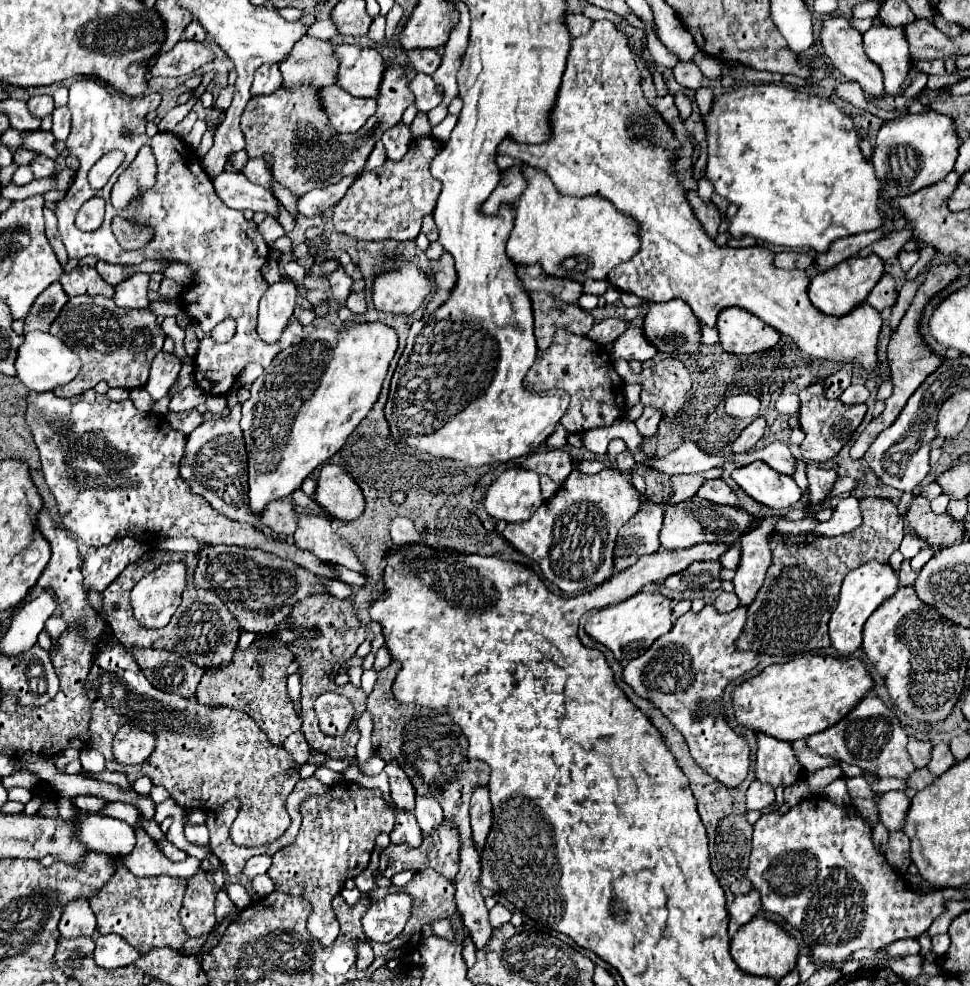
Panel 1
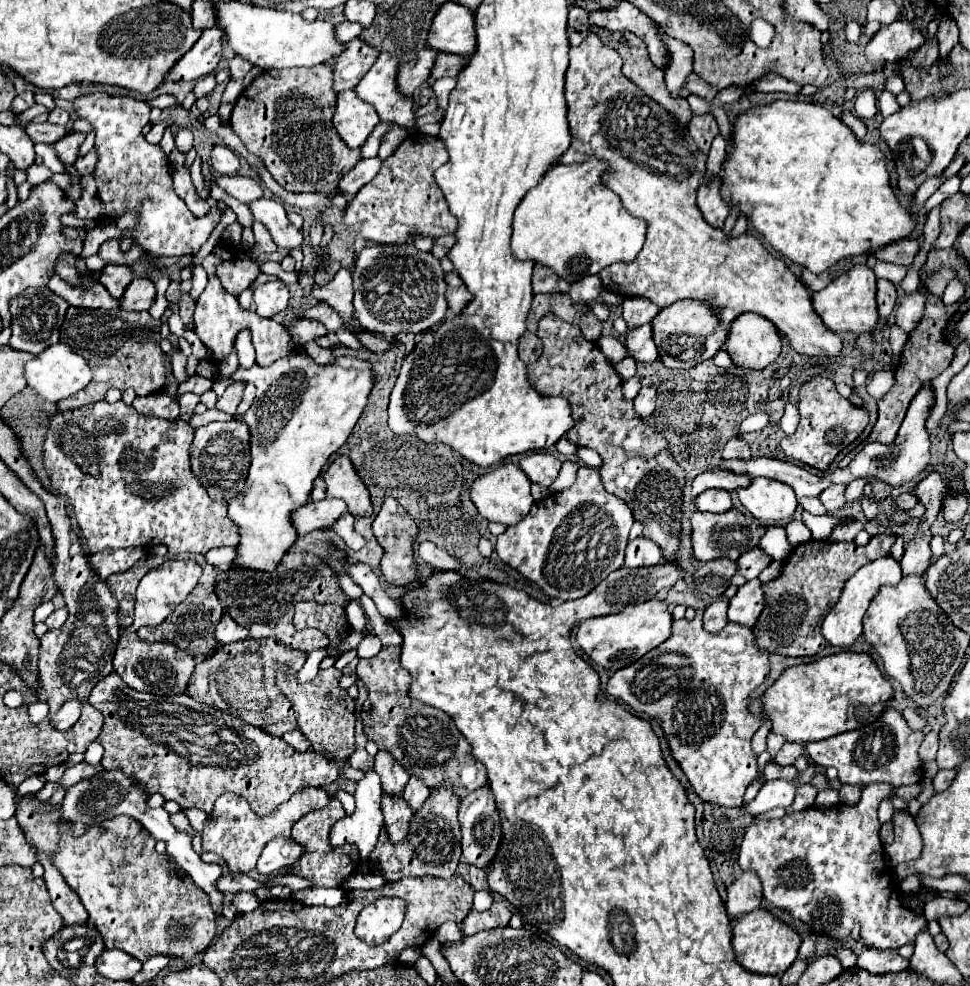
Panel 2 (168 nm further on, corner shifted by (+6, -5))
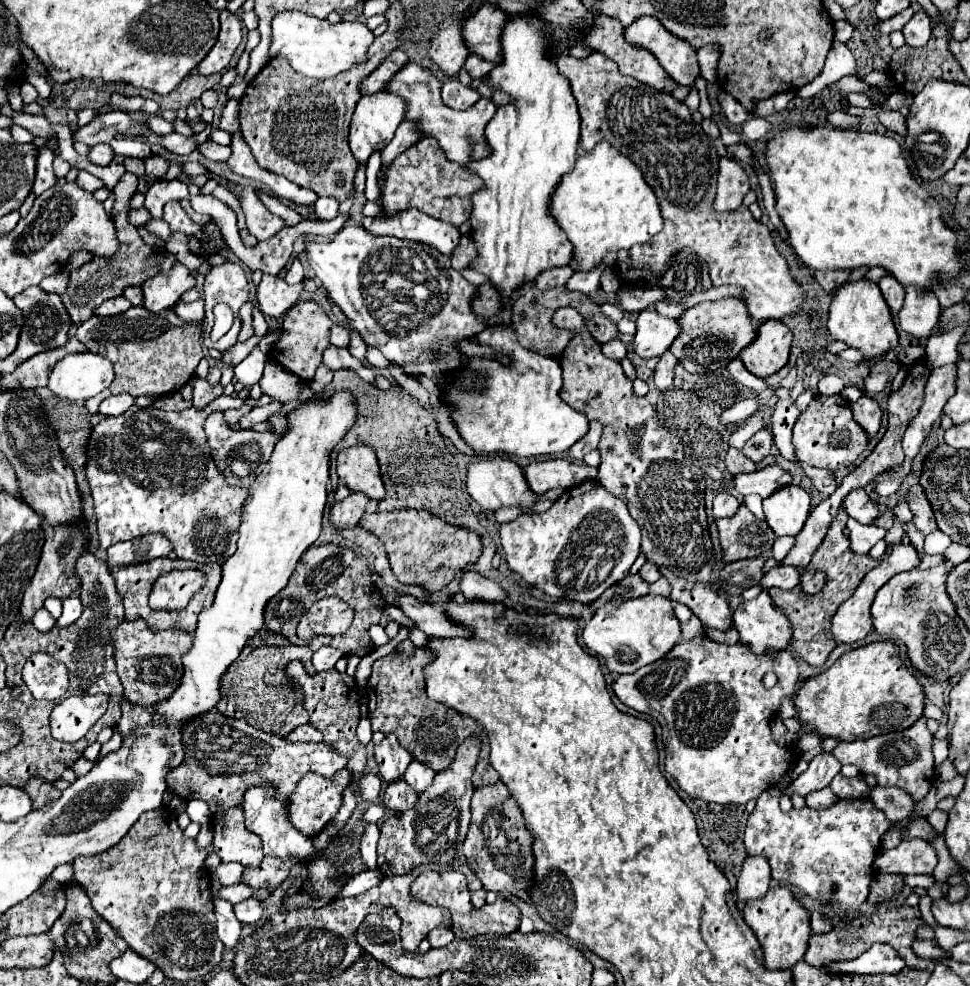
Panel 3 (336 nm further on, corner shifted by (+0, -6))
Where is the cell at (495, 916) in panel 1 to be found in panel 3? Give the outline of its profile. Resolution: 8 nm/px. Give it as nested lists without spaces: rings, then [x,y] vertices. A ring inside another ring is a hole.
[[[497,898],[493,904],[485,904],[483,908],[471,908],[471,912],[455,912],[451,916],[451,930],[459,940],[469,940],[479,934],[511,934],[519,930],[521,924],[519,908],[507,898]]]

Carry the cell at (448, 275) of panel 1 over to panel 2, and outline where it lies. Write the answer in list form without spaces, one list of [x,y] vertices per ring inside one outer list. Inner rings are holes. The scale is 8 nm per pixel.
[[[455,271],[445,273],[445,283],[447,283],[447,291],[445,291],[445,299],[449,305],[447,317],[451,319],[453,315],[461,313],[461,307],[465,303],[469,303],[469,291],[465,291],[465,285],[461,285],[461,279]]]

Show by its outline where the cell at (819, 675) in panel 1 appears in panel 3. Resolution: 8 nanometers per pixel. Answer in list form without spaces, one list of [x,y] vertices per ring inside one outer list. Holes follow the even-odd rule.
[[[871,642],[843,654],[829,670],[807,678],[797,692],[795,708],[799,724],[813,726],[815,734],[857,740],[913,726],[923,716],[925,692],[903,664],[895,642]]]

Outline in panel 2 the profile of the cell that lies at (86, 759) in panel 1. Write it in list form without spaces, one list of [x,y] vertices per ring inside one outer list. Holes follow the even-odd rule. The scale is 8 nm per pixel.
[[[93,741],[93,743],[89,745],[89,749],[85,751],[85,763],[89,763],[89,765],[99,765],[99,763],[101,763],[101,757],[103,757],[103,747],[101,747],[97,741]]]

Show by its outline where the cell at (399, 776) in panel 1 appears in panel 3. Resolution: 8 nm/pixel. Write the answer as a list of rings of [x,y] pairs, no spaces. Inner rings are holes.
[[[385,734],[383,742],[375,744],[375,760],[379,764],[379,774],[385,782],[403,778],[407,764],[411,762],[411,754],[397,742],[395,734]]]

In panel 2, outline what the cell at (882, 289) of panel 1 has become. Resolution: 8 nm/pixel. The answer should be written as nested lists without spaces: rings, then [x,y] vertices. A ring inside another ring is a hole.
[[[877,279],[877,311],[881,319],[887,319],[895,307],[897,291],[895,285],[887,279]]]

